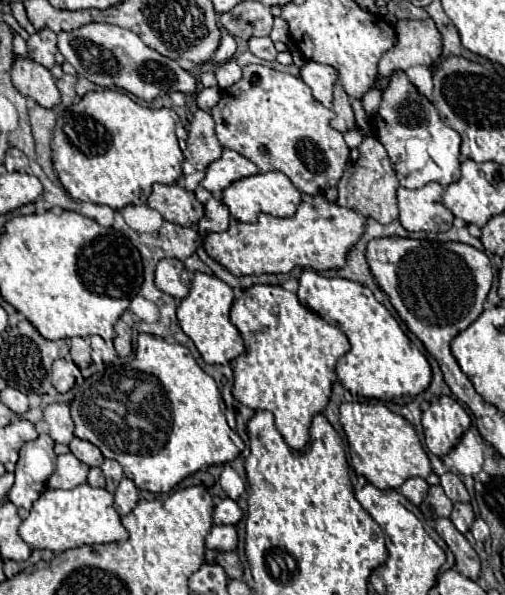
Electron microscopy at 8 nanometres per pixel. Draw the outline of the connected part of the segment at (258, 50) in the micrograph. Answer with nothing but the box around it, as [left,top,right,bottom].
[248,36,276,60]

